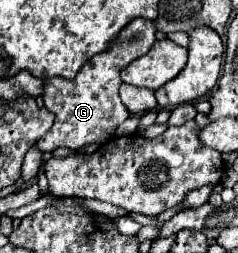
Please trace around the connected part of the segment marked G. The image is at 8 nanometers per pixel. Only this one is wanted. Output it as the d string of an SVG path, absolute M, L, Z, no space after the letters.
M137 18L135 22L125 26L123 34L119 34L119 44L111 44L111 50L105 50L103 54L93 56L79 70L75 80L47 78L43 100L45 100L45 108L55 114L55 122L51 130L35 142L35 148L39 148L41 152L53 152L55 148L61 148L61 146L69 150L77 150L93 142L103 144L109 138L109 132L129 118L129 112L119 98L119 86L121 86L119 72L135 58L149 52L149 48L157 40L155 34L157 34L155 22Z

